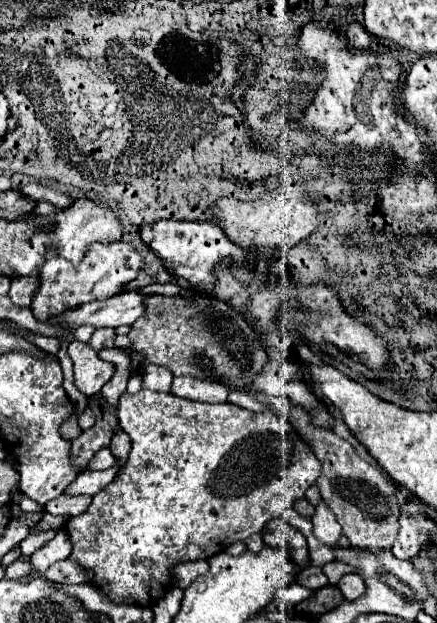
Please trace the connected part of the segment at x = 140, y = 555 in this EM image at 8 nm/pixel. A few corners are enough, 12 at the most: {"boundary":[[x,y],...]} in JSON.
{"boundary":[[68,345],[120,425],[118,475],[46,512],[112,603],[260,533],[322,463],[274,413],[124,393],[128,357]]}

